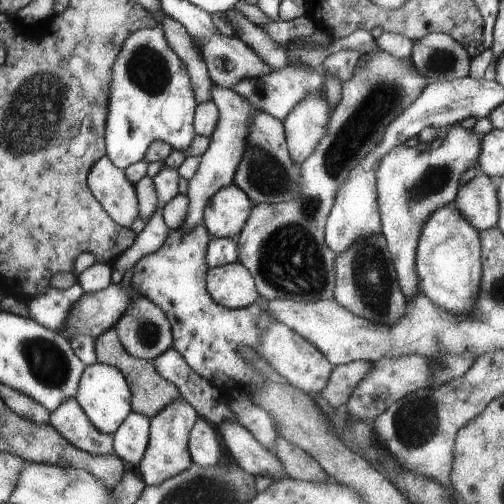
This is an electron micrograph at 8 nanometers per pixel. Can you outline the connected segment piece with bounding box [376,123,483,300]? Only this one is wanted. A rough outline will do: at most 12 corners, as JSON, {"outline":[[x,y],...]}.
{"outline":[[449,127],[439,148],[404,144],[376,170],[382,234],[407,300],[432,212],[478,165],[481,135]]}

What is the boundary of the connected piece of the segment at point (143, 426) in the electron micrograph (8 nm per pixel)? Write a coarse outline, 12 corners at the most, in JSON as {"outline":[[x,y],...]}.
{"outline":[[131,411],[114,436],[130,468],[147,454],[151,418]]}

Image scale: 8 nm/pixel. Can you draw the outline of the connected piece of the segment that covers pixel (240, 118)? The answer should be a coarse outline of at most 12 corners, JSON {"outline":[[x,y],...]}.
{"outline":[[212,83],[219,108],[211,144],[188,183],[180,228],[202,223],[204,208],[235,182],[252,112],[234,89]]}

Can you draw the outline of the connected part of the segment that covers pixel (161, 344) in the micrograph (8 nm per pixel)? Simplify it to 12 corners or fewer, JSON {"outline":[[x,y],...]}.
{"outline":[[148,298],[115,324],[136,358],[153,361],[173,346],[171,321]]}

